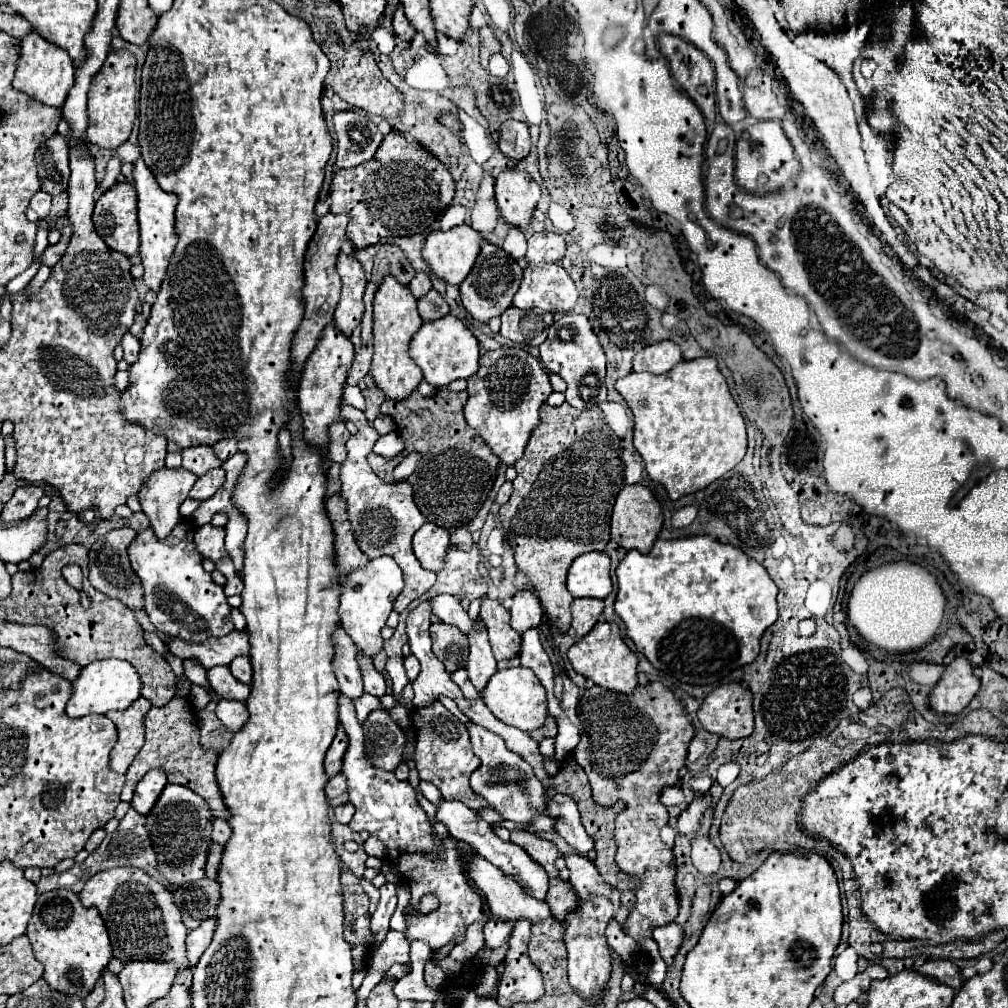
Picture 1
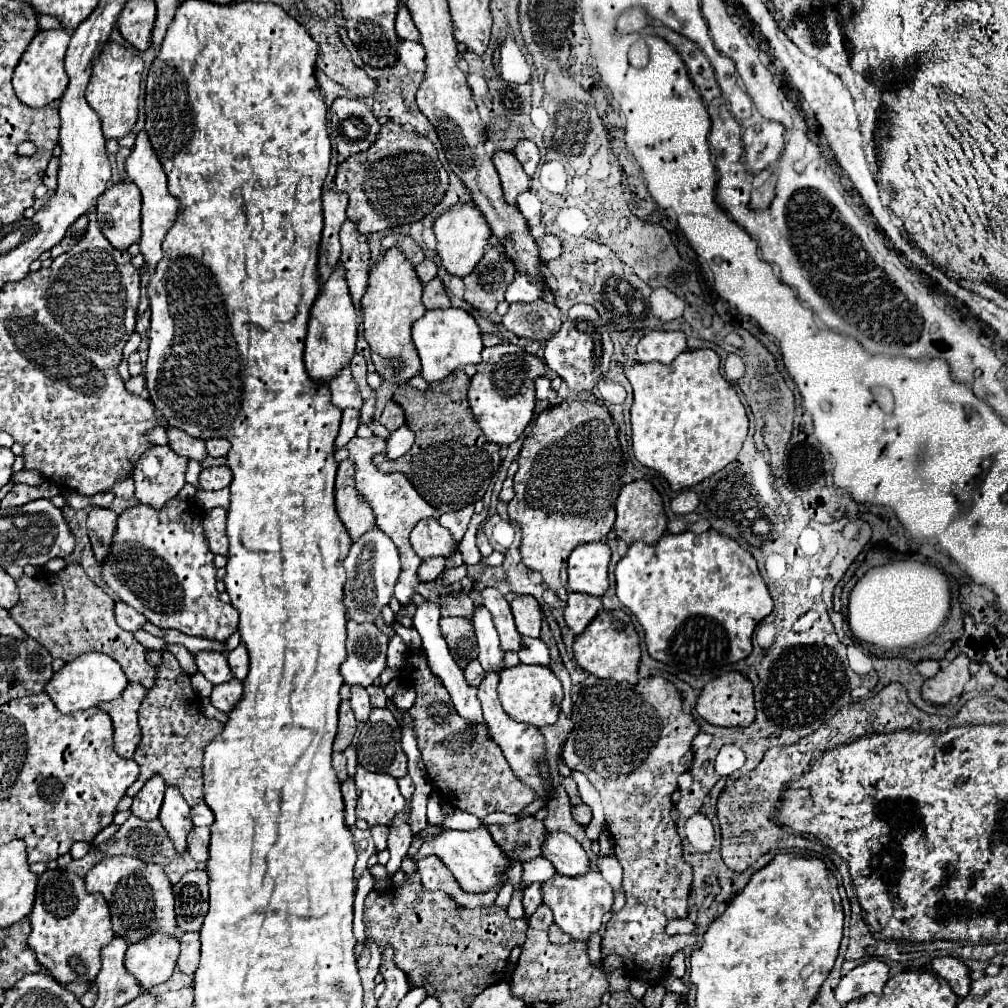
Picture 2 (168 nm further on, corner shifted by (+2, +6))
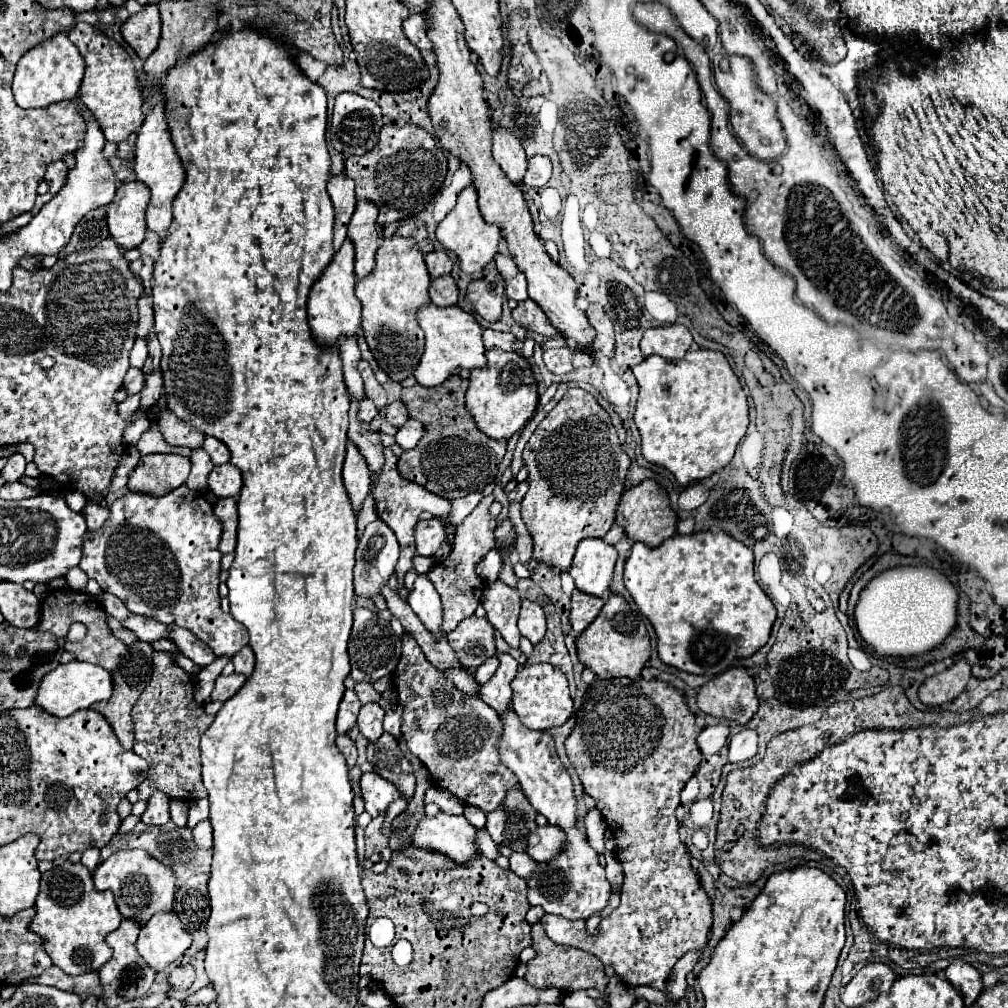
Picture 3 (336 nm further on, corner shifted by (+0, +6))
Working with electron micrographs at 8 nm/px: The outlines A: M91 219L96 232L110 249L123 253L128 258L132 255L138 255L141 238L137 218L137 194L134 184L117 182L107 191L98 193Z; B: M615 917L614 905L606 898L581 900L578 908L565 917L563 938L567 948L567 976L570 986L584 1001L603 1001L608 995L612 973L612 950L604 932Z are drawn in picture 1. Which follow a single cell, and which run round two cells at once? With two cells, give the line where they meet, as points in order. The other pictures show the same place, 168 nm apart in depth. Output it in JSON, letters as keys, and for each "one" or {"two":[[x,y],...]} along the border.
{"A":"one","B":"one"}

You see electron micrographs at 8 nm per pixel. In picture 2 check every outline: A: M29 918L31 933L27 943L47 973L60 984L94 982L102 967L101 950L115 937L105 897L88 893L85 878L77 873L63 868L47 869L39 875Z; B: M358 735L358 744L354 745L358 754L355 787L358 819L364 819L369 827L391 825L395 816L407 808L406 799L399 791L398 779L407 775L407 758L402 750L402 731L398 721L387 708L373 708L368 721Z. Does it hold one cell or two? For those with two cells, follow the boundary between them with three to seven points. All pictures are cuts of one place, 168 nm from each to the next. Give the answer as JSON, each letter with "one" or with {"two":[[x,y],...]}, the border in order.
{"A":"one","B":{"two":[[358,764],[370,771],[387,772],[397,780]]}}

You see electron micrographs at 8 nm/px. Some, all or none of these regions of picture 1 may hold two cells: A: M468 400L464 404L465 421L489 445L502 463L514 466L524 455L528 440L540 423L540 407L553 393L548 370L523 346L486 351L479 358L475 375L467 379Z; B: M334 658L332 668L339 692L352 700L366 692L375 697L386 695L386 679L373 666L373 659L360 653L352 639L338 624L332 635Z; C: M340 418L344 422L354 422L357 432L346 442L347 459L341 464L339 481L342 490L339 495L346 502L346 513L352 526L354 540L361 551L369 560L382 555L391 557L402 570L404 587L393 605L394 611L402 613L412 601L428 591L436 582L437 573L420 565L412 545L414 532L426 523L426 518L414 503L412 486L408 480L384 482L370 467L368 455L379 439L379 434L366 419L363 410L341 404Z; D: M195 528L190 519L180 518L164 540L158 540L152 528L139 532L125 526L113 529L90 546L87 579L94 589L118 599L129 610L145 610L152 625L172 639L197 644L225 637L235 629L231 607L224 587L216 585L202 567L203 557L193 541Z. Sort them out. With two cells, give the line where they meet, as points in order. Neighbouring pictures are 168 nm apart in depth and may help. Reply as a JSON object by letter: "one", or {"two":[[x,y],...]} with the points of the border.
{"A":"one","B":{"two":[[360,653],[356,657],[364,691]]},"C":"one","D":{"two":[[137,532],[133,541],[127,547],[127,554],[131,569],[141,583],[144,609]]}}

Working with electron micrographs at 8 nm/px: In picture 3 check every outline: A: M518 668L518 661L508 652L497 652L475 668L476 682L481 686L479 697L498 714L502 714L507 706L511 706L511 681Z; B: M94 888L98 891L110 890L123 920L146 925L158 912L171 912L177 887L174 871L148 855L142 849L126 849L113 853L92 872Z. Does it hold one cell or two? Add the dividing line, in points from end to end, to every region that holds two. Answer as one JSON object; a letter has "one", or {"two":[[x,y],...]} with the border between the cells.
{"A":{"two":[[495,655],[498,661],[497,666],[489,679],[480,685]]},"B":"one"}

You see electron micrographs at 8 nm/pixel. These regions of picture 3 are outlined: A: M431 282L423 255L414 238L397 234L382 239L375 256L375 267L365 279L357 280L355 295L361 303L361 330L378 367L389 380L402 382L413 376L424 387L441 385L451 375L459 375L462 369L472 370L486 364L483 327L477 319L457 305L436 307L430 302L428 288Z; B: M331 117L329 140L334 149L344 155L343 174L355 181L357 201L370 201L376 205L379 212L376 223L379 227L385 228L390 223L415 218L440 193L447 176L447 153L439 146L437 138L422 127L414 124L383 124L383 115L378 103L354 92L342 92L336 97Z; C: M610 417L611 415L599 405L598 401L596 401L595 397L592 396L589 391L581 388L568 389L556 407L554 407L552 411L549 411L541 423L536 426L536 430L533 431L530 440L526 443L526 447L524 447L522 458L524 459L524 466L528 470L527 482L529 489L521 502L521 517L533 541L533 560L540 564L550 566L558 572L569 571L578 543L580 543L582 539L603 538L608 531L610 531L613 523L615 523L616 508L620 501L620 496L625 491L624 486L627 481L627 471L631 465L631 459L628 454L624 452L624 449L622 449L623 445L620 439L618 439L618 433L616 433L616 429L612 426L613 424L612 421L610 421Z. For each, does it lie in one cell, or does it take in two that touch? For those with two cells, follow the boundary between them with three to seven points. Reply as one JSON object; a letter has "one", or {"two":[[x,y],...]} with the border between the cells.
{"A":{"two":[[430,302],[416,312],[417,325],[423,332],[424,347],[413,375]]},"B":{"two":[[383,124],[379,130],[377,143],[370,150],[363,154],[348,155],[345,158]]},"C":"one"}

